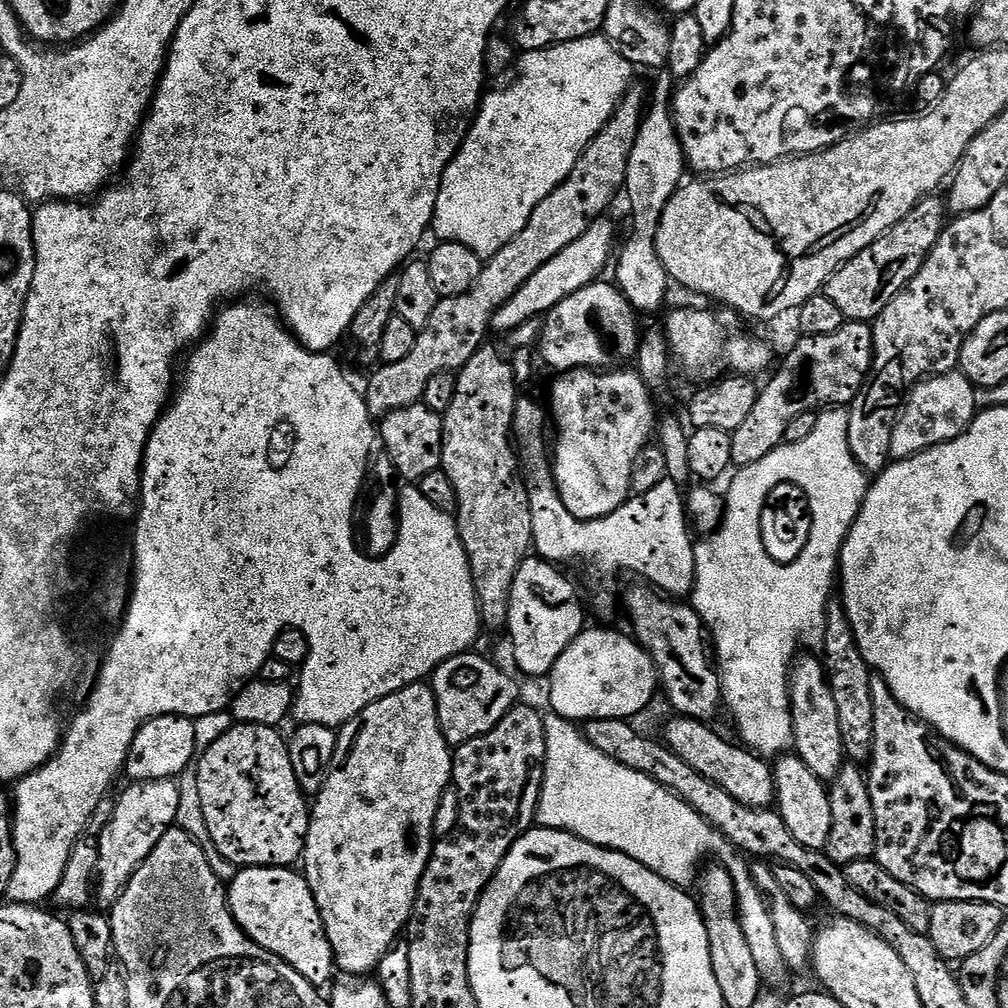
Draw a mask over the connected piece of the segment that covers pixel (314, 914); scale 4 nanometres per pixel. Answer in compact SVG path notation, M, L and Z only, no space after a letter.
M241 867L227 885L229 910L240 929L255 944L285 960L311 984L331 985L334 957L316 899L303 875L292 871L296 870Z

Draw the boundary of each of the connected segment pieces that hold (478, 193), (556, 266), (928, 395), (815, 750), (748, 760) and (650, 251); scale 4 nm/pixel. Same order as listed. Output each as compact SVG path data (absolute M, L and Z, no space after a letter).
M603 34L578 38L542 50L523 53L514 68L516 77L505 88L500 88L497 92L489 91L481 99L479 109L468 129L466 138L460 144L460 149L454 154L454 158L448 163L442 174L442 182L438 190L438 202L432 215L431 231L436 232L437 237L435 239L450 244L461 244L466 246L466 250L474 250L474 254L487 258L498 254L498 250L502 250L502 246L506 246L506 242L518 238L518 234L522 234L526 222L530 222L530 214L534 214L538 202L542 202L542 198L550 195L568 177L570 170L574 170L578 158L586 150L586 146L590 146L593 138L606 126L606 122L612 117L616 107L619 106L620 99L624 97L624 93L633 83L632 71L634 71L633 65Z
M608 218L595 220L588 227L588 232L578 238L578 242L570 242L566 250L561 250L546 266L541 266L534 270L534 274L526 280L523 286L509 298L509 300L494 314L492 319L491 331L506 334L522 322L530 322L537 318L543 317L562 298L570 298L574 290L582 290L582 286L590 286L601 279L600 271L608 264L608 259L613 259L612 247L616 244L616 228L608 221Z
M947 372L941 376L929 376L921 380L908 393L899 418L890 438L890 456L892 460L905 460L930 446L938 446L958 438L972 425L977 414L976 385L970 383L963 372Z
M812 654L804 655L796 658L789 673L793 749L795 755L810 767L815 776L828 784L836 779L846 760L841 718L838 717L823 661L819 657L812 657L815 656Z
M672 718L664 728L663 743L667 744L668 749L686 766L694 766L698 774L710 778L718 786L726 790L738 802L742 802L751 808L772 808L776 802L776 773L773 765L765 757L741 746L739 743L731 744L724 736L719 736L703 720Z
M667 66L661 67L657 69L657 72L655 73L655 80L654 80L654 90L653 92L650 92L650 107L647 109L647 112L645 113L644 120L639 126L639 132L637 138L635 138L634 147L630 152L630 161L627 163L627 174L626 174L626 182L624 183L624 198L627 198L628 204L630 206L630 210L633 214L632 216L632 228L633 231L631 232L621 254L619 251L616 263L618 262L616 266L616 277L614 277L615 283L617 284L617 287L620 289L620 291L623 293L625 298L630 302L632 308L634 308L637 313L643 314L652 314L656 311L658 311L664 304L667 296L668 296L668 290L672 284L671 279L668 275L668 272L666 271L665 267L662 265L661 258L658 257L657 252L657 232L658 232L658 226L660 225L660 220L662 216L662 211L665 210L666 206L669 204L670 198L673 197L674 193L676 193L677 189L681 187L681 184L683 183L684 178L682 178L684 172L686 173L686 161L684 159L684 151L681 148L681 142L680 139L677 136L677 130L676 130L676 124L673 122L672 118L672 112L671 112L671 100L674 95L674 91L676 88L676 79L673 73L668 69Z

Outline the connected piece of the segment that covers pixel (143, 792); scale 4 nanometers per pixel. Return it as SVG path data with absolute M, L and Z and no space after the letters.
M175 779L171 780L141 780L139 782L129 783L128 789L121 794L120 797L115 797L112 814L108 818L107 824L99 829L98 843L98 866L96 867L96 880L98 887L95 889L94 896L100 900L101 909L111 910L115 906L116 900L123 894L124 887L130 882L131 876L135 873L147 856L161 841L162 836L166 834L169 828L175 825L175 811L178 810L178 786Z

